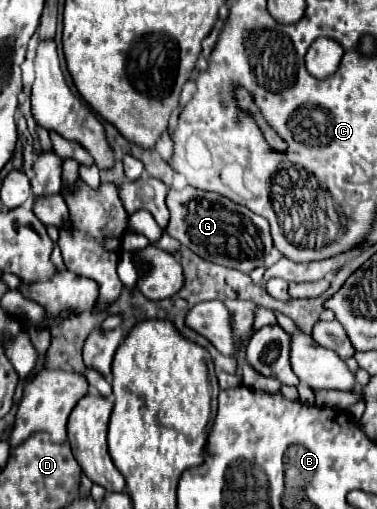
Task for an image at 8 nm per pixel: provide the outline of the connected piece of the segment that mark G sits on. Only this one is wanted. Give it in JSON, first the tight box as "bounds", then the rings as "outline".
{"bounds":[166,186,274,274],"outline":[[[186,186],[180,192],[170,190],[166,204],[170,210],[170,224],[166,232],[204,260],[248,274],[254,268],[264,266],[264,258],[274,248],[268,222],[246,206],[236,204],[220,194]]]}

